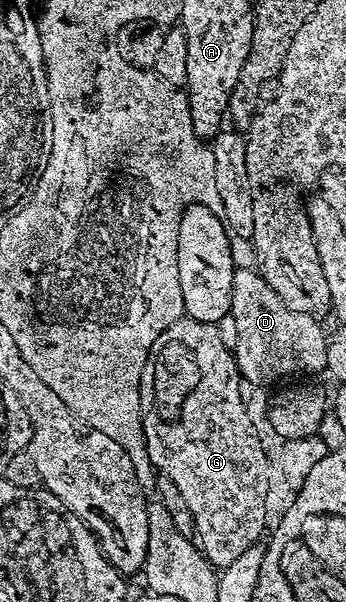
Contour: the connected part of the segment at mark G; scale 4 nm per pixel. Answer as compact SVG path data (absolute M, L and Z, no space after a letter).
M183 317L171 328L167 328L151 344L151 352L147 356L145 366L141 369L141 423L143 436L147 444L147 456L151 460L154 471L163 472L183 492L183 500L187 500L187 508L191 508L191 516L195 520L195 541L209 565L214 568L230 566L238 556L243 556L247 548L258 545L262 540L261 533L265 530L265 509L269 506L269 454L261 443L261 434L245 407L245 398L241 395L243 379L237 369L237 362L230 347L225 347L225 338L221 335L222 327L211 322L200 322L191 317Z

